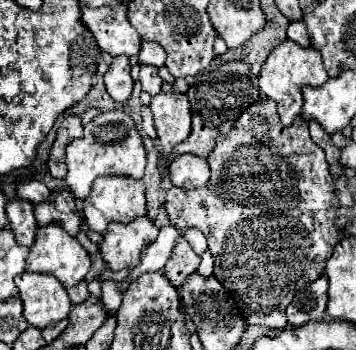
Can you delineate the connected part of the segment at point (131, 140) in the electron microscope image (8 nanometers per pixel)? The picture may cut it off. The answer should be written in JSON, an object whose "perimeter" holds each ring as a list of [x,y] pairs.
{"perimeter":[[[118,109],[96,115],[84,127],[84,137],[68,145],[66,167],[68,167],[66,183],[72,195],[80,201],[88,197],[94,179],[100,175],[122,175],[122,177],[140,179],[146,167],[146,149],[142,145],[142,137],[134,127],[134,121],[124,111],[118,111]]]}

